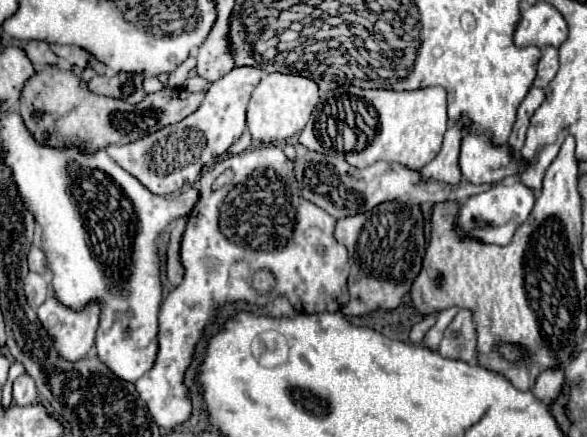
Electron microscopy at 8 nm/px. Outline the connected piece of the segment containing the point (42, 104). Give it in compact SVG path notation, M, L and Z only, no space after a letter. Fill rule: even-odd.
M46 67L26 83L20 99L20 115L28 131L32 131L36 143L44 143L46 147L78 147L90 155L110 145L132 143L144 135L150 135L152 131L178 123L194 113L202 99L202 91L190 93L186 89L166 87L158 93L146 95L140 109L138 105L130 105L122 99L90 93L80 77L76 77L72 71Z

